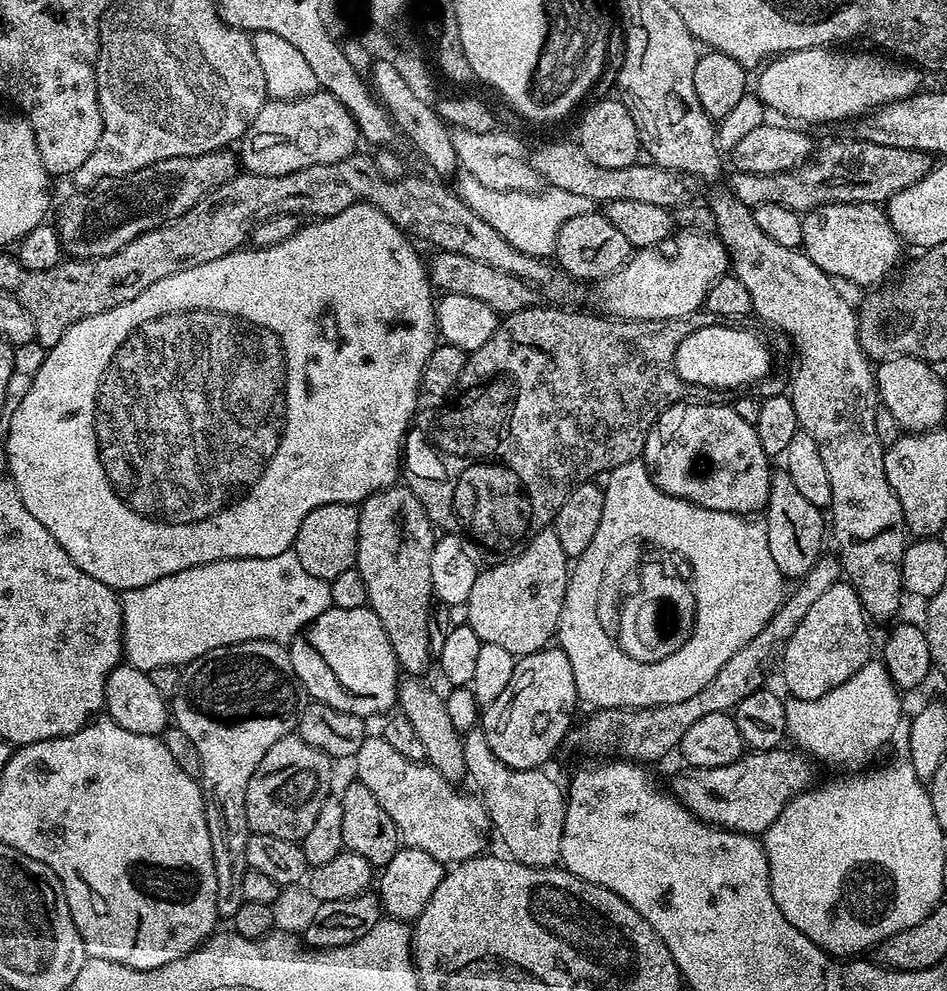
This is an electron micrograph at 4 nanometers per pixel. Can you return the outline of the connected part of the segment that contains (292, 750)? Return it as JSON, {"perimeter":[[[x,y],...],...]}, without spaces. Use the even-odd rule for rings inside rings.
{"perimeter":[[[298,734],[278,738],[266,758],[258,762],[250,786],[246,786],[246,818],[248,827],[258,834],[274,834],[274,838],[286,838],[303,842],[306,833],[314,827],[322,802],[333,795],[332,767],[334,761],[322,750],[310,746]]]}

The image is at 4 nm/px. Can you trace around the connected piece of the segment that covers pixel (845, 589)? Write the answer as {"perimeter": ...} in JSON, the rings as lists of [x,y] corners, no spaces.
{"perimeter":[[[841,582],[830,586],[830,590],[820,595],[814,606],[810,606],[802,622],[798,622],[798,630],[794,630],[794,634],[790,634],[790,638],[784,643],[782,660],[784,656],[784,684],[788,687],[787,695],[798,700],[822,698],[822,694],[834,690],[834,686],[842,686],[842,682],[846,682],[858,670],[862,670],[862,666],[869,663],[871,656],[868,655],[872,652],[872,636],[868,633],[868,627],[870,621],[865,616],[864,607],[860,604],[858,594],[852,585]]]}

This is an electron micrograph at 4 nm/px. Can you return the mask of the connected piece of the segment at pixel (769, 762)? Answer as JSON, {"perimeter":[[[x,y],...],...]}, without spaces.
{"perimeter":[[[788,746],[771,748],[765,752],[748,750],[726,766],[684,770],[681,776],[673,778],[670,791],[679,800],[682,807],[689,808],[693,816],[697,816],[704,823],[726,828],[730,832],[742,832],[746,836],[756,836],[763,834],[771,826],[774,818],[778,818],[778,814],[782,814],[784,807],[793,798],[813,787],[811,763],[813,764],[813,761],[803,751],[793,750]]]}

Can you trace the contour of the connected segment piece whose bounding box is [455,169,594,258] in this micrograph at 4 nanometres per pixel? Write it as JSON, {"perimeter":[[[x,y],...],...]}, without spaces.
{"perimeter":[[[464,169],[457,171],[456,178],[458,184],[456,192],[460,199],[466,202],[483,221],[489,222],[506,242],[531,256],[551,257],[556,250],[558,230],[570,218],[580,217],[593,211],[594,208],[594,201],[590,198],[554,187],[546,188],[544,192],[490,190],[488,186],[478,181],[474,174]]]}

